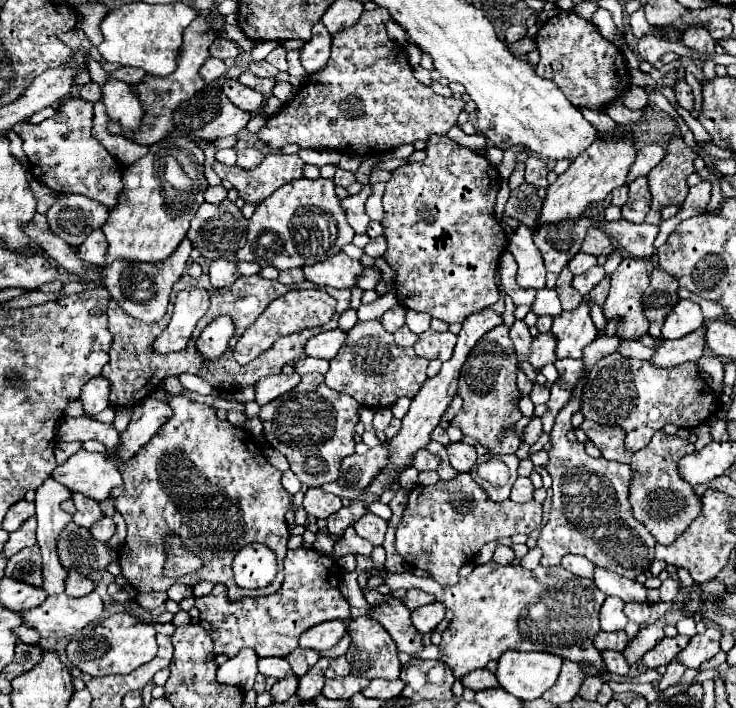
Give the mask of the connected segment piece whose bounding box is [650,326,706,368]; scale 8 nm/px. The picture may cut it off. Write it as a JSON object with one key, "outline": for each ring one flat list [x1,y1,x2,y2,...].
{"outline":[[702,326,700,330,680,340,664,340,662,346,650,358,650,362,656,368,672,368,684,362,698,362,700,356,704,354,704,344,706,344,704,332,706,332,706,326]]}

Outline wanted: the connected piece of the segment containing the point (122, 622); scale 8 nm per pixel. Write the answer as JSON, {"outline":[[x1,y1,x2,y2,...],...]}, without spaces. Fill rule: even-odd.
{"outline":[[112,614,110,618,84,628,68,644,68,660,72,666,80,668,90,676,108,676,108,674,128,674,138,666,150,662,156,656,156,630,152,624,140,622,128,614]]}

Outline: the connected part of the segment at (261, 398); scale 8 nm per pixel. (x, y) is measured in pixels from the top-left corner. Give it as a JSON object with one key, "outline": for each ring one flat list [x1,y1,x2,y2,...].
{"outline":[[282,372,280,374,272,374,272,376,260,380,254,386,254,390,256,390,256,402,262,406,262,404,266,404,266,402,270,402,270,400,274,400,278,396,282,396,284,392,292,390,298,382,300,382,300,374,298,372,294,372,294,374,282,374]]}

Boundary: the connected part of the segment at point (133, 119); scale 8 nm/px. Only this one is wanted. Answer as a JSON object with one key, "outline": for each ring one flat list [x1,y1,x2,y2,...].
{"outline":[[110,78,102,86,102,104,106,106,110,120,118,122,124,132,128,134,140,132,144,110,138,96,132,92,128,84]]}

